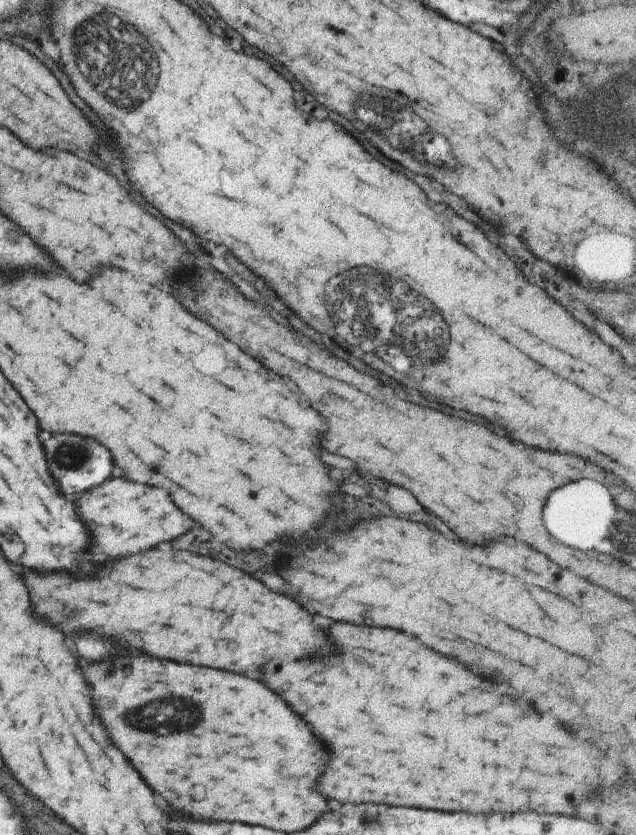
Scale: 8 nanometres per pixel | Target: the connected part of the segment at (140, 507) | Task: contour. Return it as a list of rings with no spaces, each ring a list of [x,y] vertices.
[[[109,478],[99,484],[99,488],[91,488],[91,492],[83,492],[75,500],[77,516],[87,524],[91,532],[91,554],[107,554],[107,556],[125,556],[157,546],[159,542],[181,536],[191,528],[191,520],[179,512],[165,490],[149,488],[145,484],[127,482],[123,478]]]

